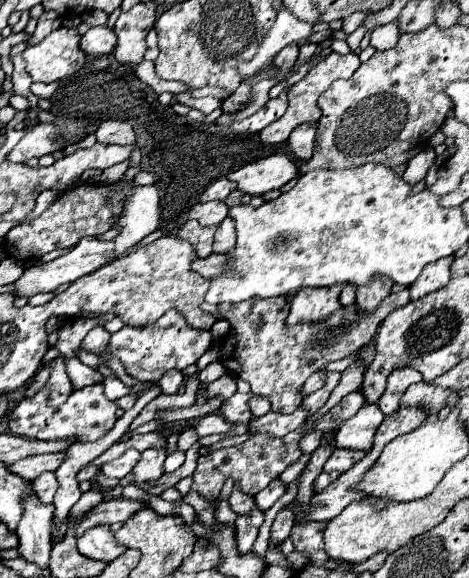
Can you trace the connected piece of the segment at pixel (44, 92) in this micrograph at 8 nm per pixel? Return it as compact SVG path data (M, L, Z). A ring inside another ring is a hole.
M53 82L50 84L45 83L32 83L30 90L41 99L49 99L53 93L57 90L57 87L60 87L59 82Z

